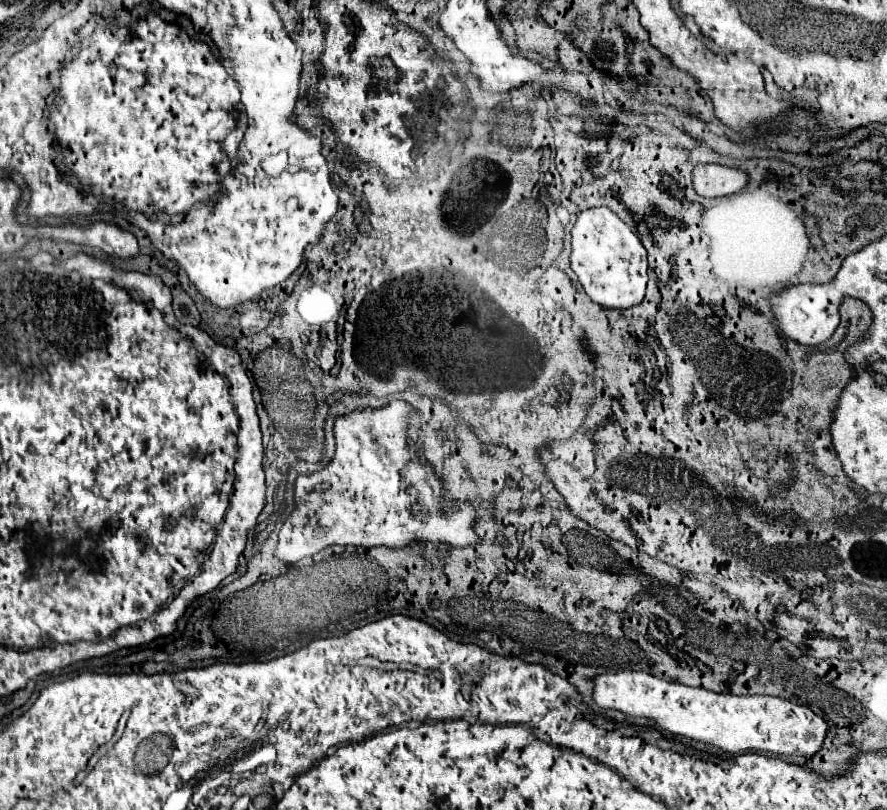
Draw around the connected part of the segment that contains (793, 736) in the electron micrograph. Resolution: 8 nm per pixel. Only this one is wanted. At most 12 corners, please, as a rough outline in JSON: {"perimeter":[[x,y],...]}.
{"perimeter":[[627,669],[603,709],[729,753],[811,757],[827,723],[769,695],[721,695]]}

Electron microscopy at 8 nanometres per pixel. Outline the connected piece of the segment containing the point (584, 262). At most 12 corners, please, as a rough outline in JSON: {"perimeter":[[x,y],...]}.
{"perimeter":[[611,209],[583,211],[571,269],[595,303],[643,301],[647,251]]}

